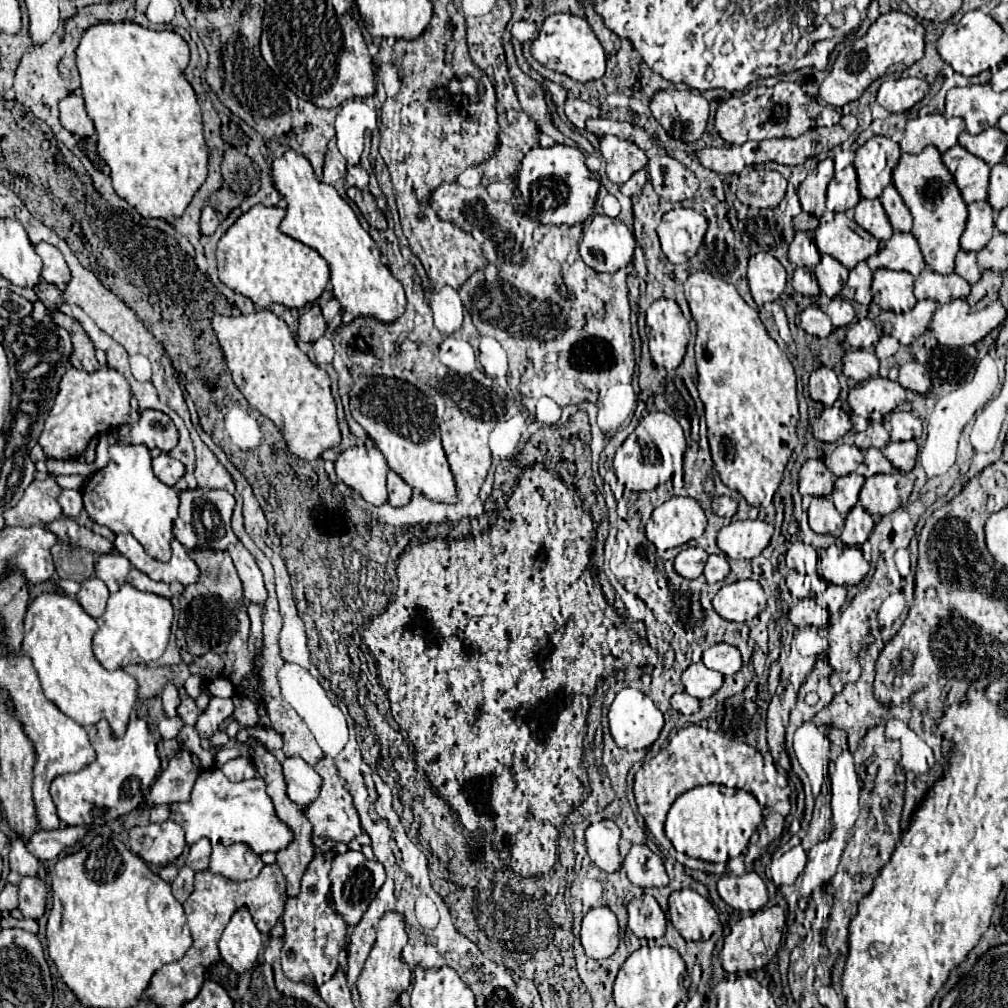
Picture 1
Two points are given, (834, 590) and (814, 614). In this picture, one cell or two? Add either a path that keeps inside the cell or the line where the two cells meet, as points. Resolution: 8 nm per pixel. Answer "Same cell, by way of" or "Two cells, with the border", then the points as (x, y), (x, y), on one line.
Two cells, with the border (820, 605), (825, 610), (828, 610), (829, 613), (829, 622), (825, 628)

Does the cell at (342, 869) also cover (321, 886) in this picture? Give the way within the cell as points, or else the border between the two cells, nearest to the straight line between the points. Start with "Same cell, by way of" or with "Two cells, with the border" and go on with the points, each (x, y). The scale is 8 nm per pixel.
Two cells, with the border (338, 854), (333, 859), (332, 867), (330, 870), (330, 904), (337, 913), (340, 913), (343, 916), (343, 919), (347, 922), (349, 929)

